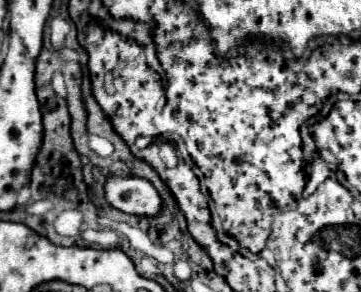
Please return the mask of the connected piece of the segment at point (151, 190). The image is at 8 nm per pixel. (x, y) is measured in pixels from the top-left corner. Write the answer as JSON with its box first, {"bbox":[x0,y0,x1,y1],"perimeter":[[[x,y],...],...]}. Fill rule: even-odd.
{"bbox":[105,175,161,215],"perimeter":[[[109,175],[105,179],[105,197],[109,205],[131,215],[155,215],[161,209],[155,187],[135,175]]]}

